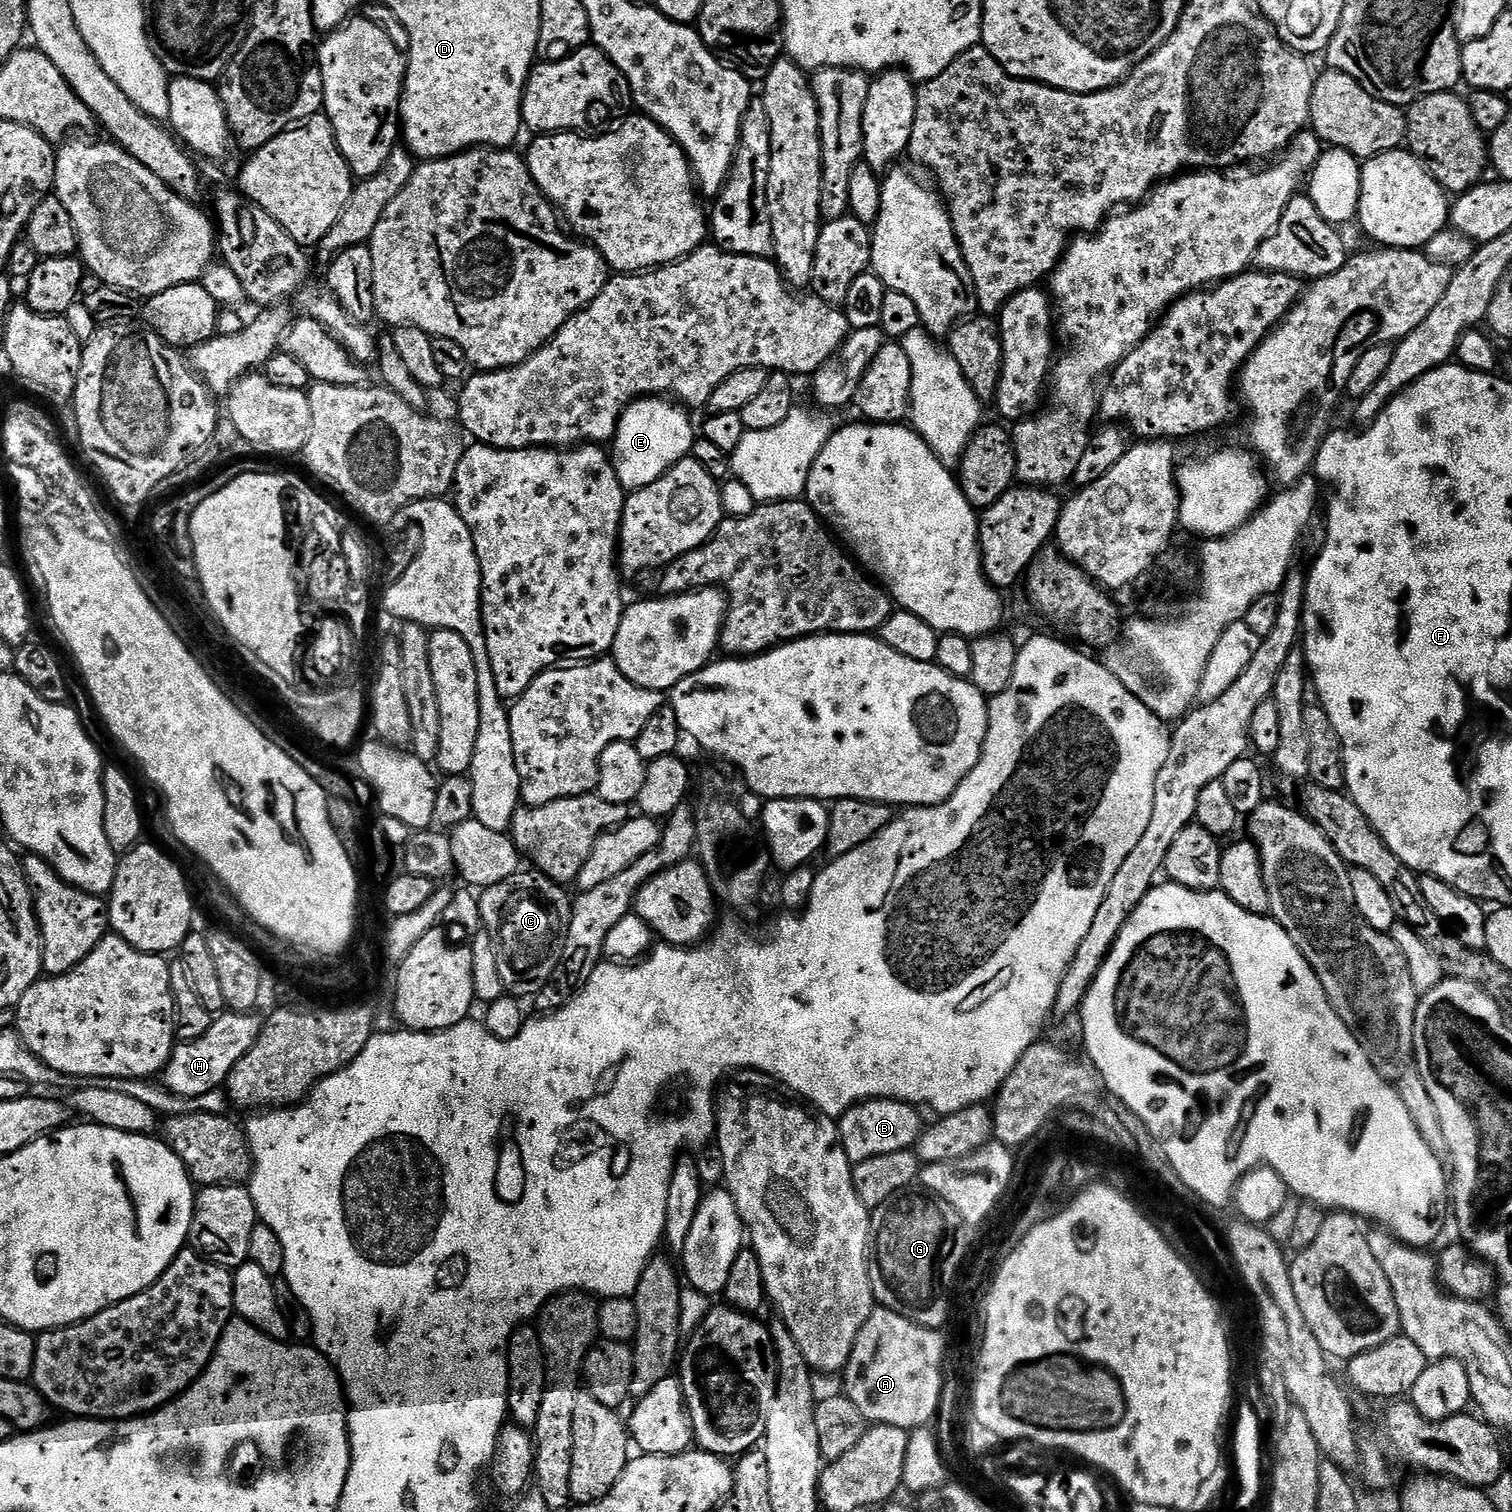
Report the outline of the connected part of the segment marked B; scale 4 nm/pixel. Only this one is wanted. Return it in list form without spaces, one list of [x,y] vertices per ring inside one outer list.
[[[861,1100],[846,1109],[840,1117],[840,1141],[853,1166],[866,1162],[866,1158],[878,1158],[878,1154],[898,1154],[915,1149],[920,1140],[920,1133],[926,1127],[926,1120],[920,1117],[921,1109],[906,1100]]]

